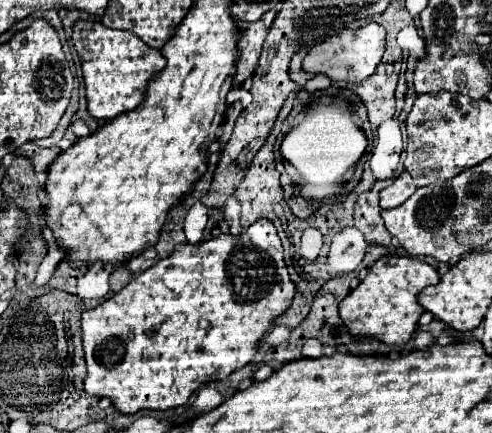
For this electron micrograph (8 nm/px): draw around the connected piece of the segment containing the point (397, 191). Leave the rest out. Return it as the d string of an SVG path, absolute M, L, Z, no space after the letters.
M403 171L391 185L387 185L381 191L381 207L383 209L397 207L403 201L407 201L415 191L417 191L417 185L413 183L413 177L407 171Z

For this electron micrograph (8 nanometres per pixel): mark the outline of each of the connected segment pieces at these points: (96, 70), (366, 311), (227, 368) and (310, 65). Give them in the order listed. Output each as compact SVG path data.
M77 21L73 25L75 31L75 43L77 43L77 51L85 53L83 57L83 79L85 79L85 95L87 95L87 109L95 119L113 119L125 111L135 109L141 101L143 101L143 93L147 87L147 81L163 69L165 59L159 51L151 49L149 45L145 45L143 41L139 41L139 37L135 37L133 33L127 33L123 29L107 29L105 25L101 25L99 21Z
M385 255L373 263L367 277L341 301L339 315L349 333L355 337L367 335L387 345L403 345L415 333L417 321L423 313L423 307L417 303L417 295L427 285L435 283L439 283L439 275L429 263L409 257Z
M257 219L249 229L247 229L247 239L249 245L245 245L245 241L233 235L219 235L213 237L209 241L201 241L199 245L191 245L191 243L183 243L179 249L175 249L169 257L161 259L157 265L145 269L141 275L133 277L119 293L115 293L113 297L109 297L107 301L103 301L101 305L83 311L83 319L81 319L81 327L83 327L83 349L85 349L85 361L87 361L87 377L85 377L85 391L89 395L97 395L97 397L109 397L113 401L113 405L121 411L121 413L135 413L141 409L173 409L179 405L185 405L189 401L189 397L203 387L209 381L219 381L219 379L227 379L233 371L245 367L253 355L255 355L255 347L259 343L259 339L263 337L263 333L267 331L267 327L271 325L271 321L275 317L279 317L289 305L291 299L295 295L295 285L289 279L287 273L287 265L283 261L283 245L281 239L277 235L277 229L271 221L267 219Z
M369 23L361 29L343 29L333 34L333 37L325 39L323 43L315 45L307 57L303 59L303 69L307 73L323 73L333 83L363 83L367 77L371 77L381 63L381 57L385 53L385 29L381 25Z

